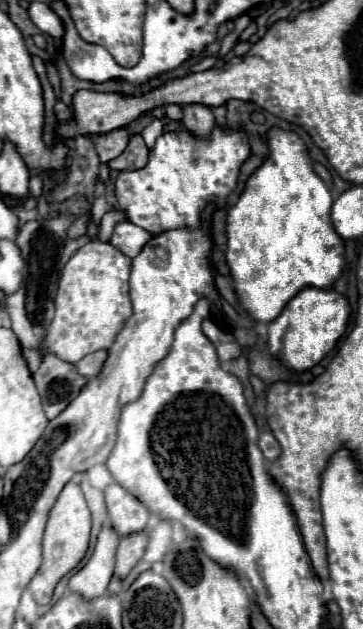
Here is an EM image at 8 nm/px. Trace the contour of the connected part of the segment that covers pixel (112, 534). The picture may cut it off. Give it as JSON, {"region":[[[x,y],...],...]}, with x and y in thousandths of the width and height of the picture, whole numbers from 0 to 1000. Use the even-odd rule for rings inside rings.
{"region":[[[292,831],[270,851],[264,870],[242,895],[193,917],[187,936],[198,943],[215,943],[231,952],[264,952],[292,943],[292,933],[309,921],[309,905],[314,905],[314,882],[320,870],[331,863],[331,854],[320,844]]]}

